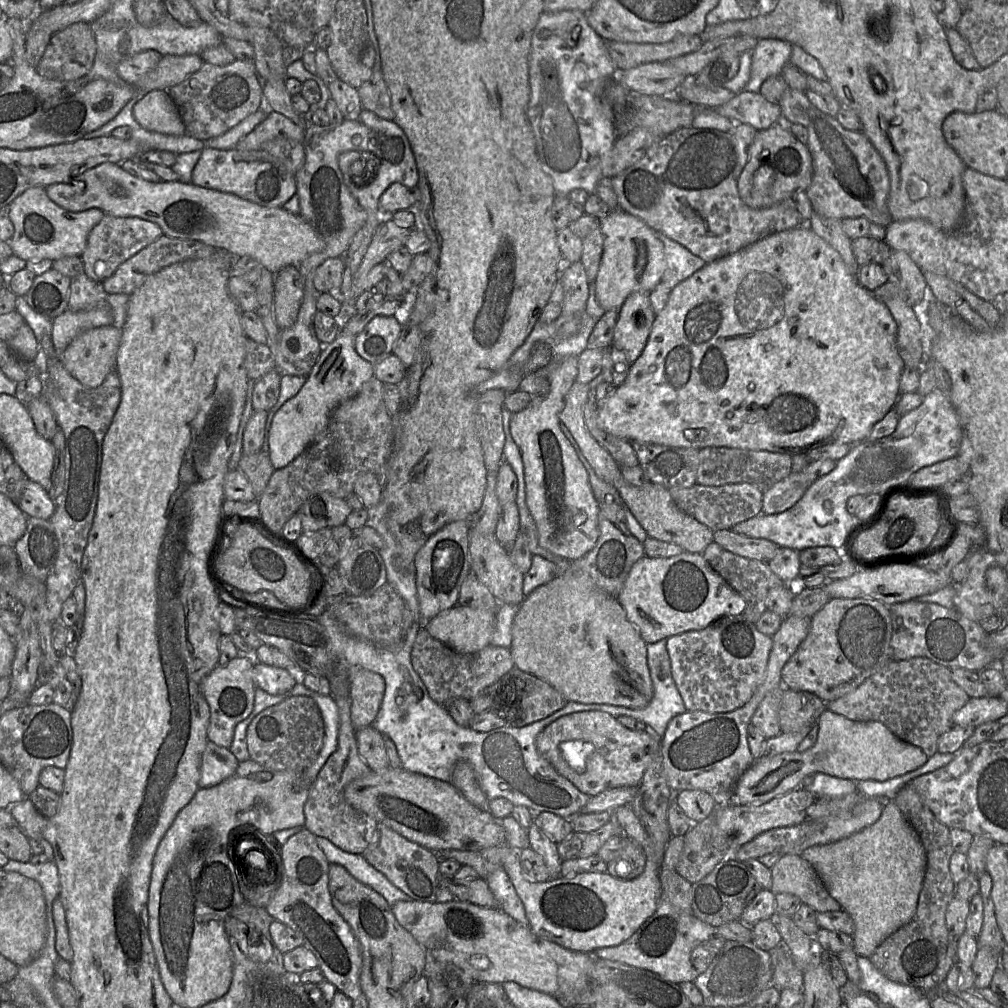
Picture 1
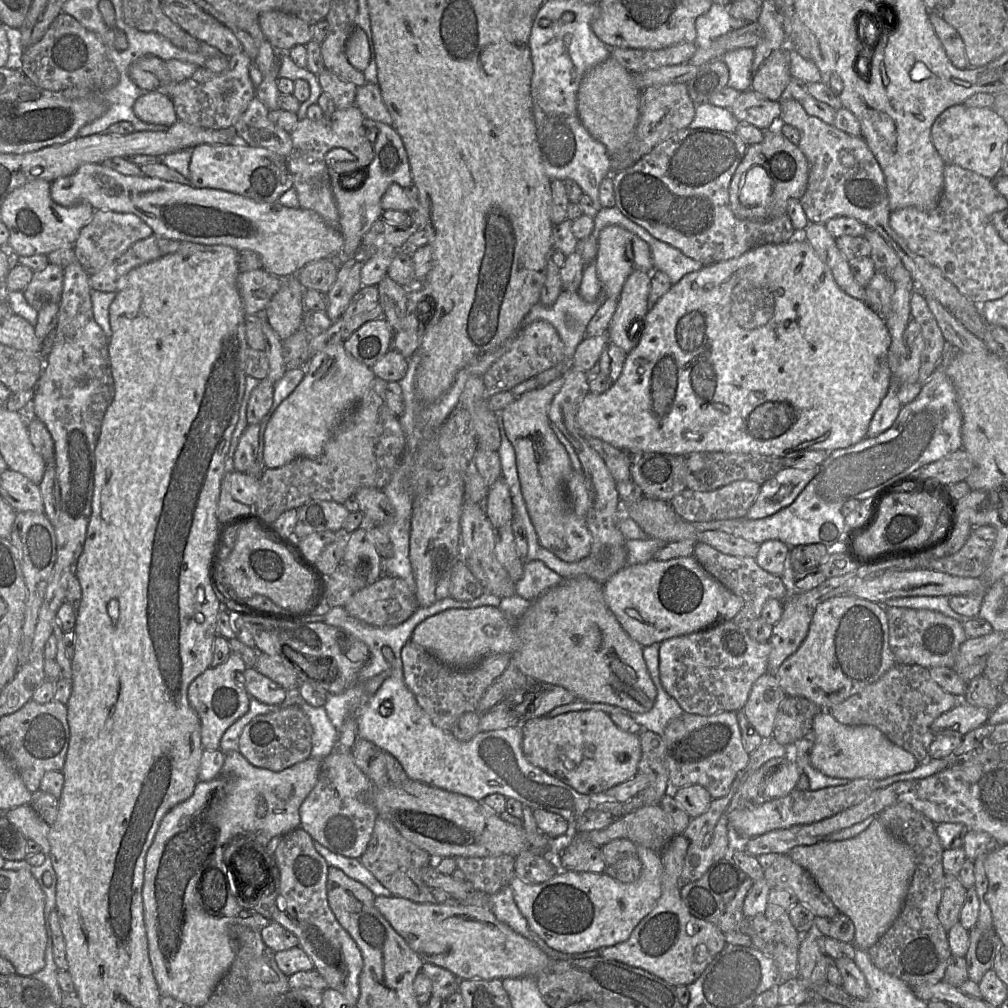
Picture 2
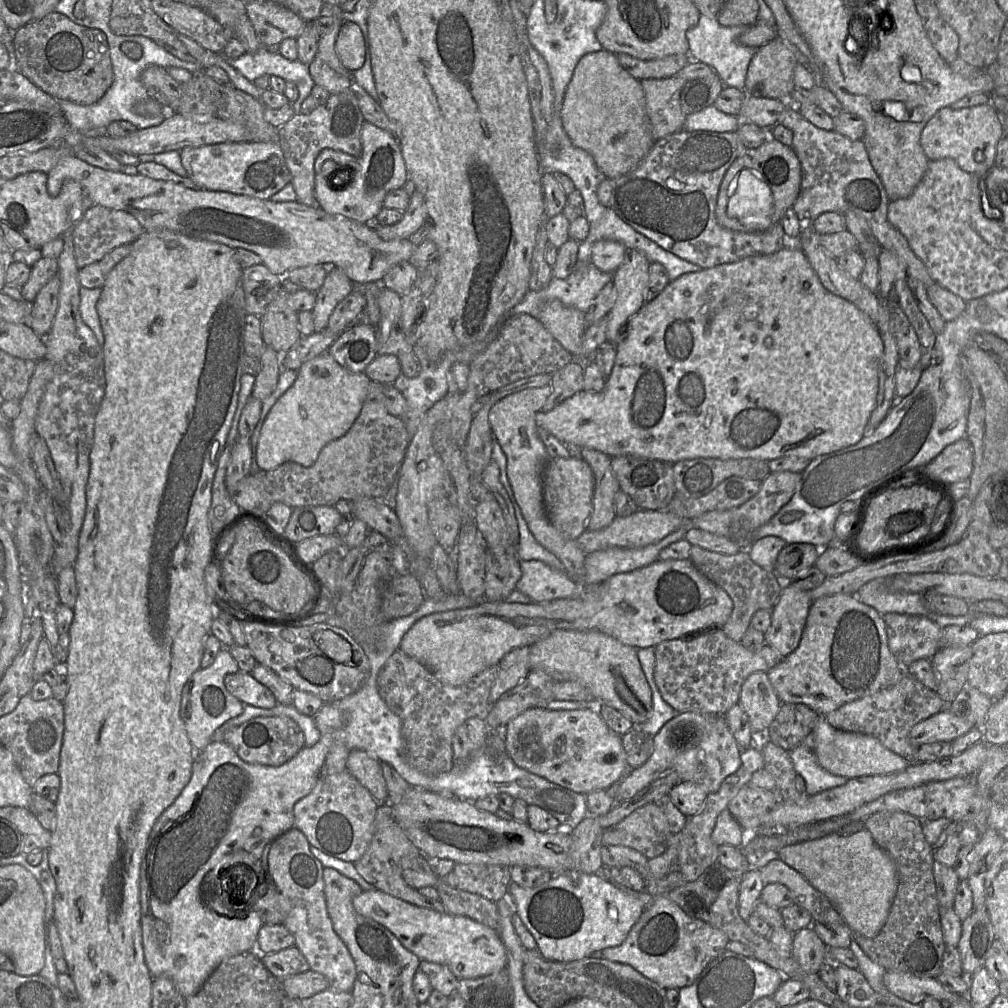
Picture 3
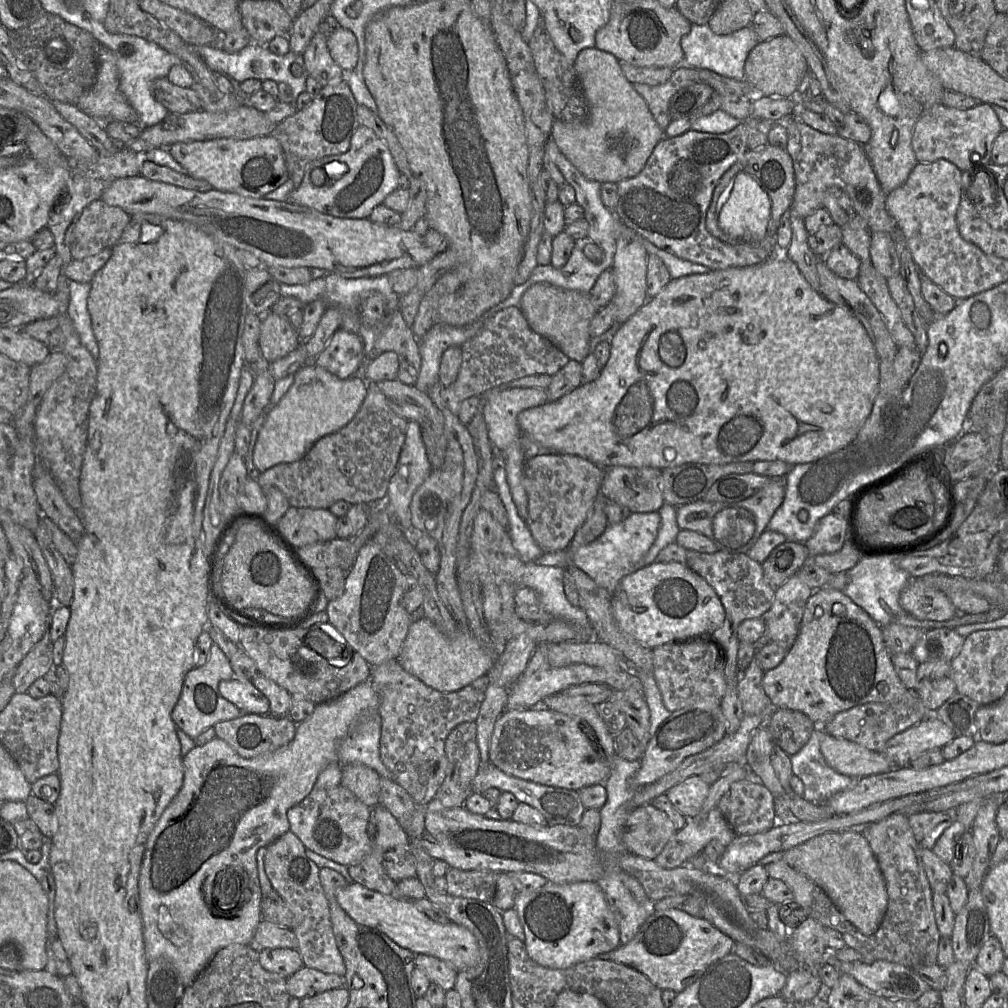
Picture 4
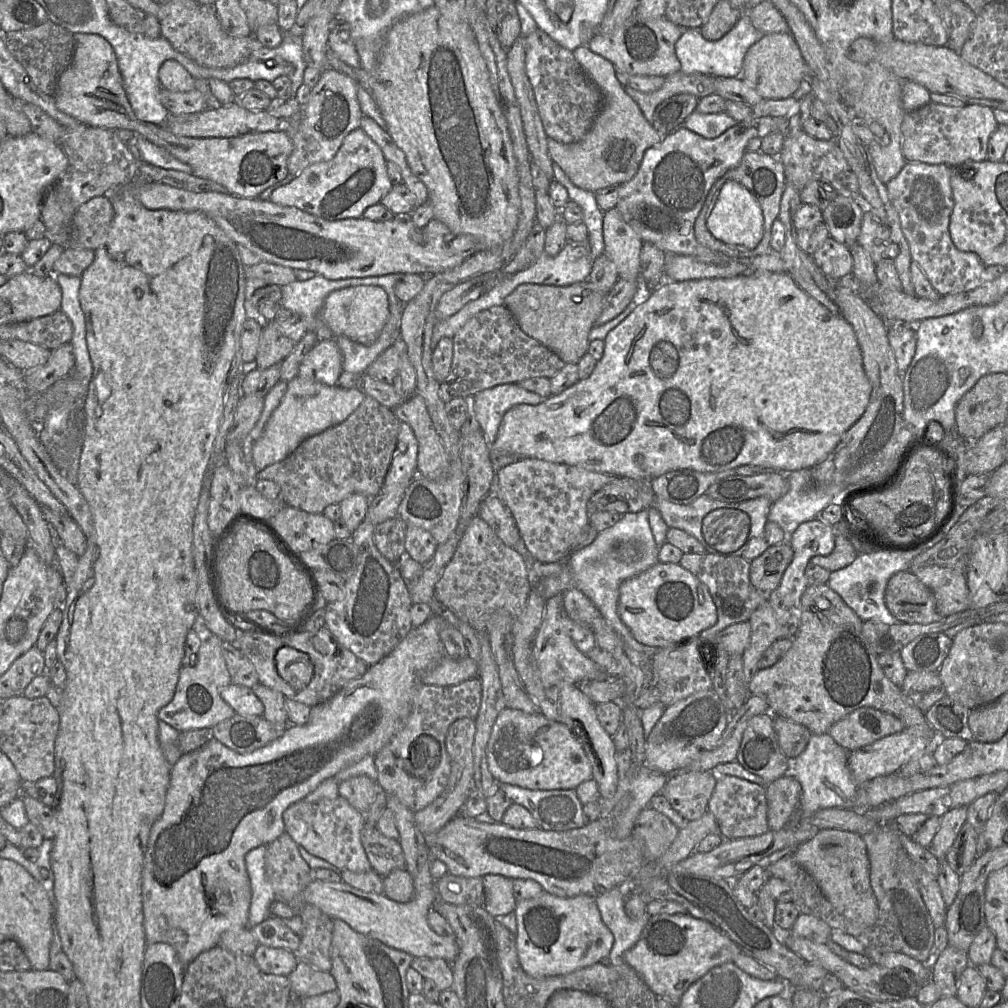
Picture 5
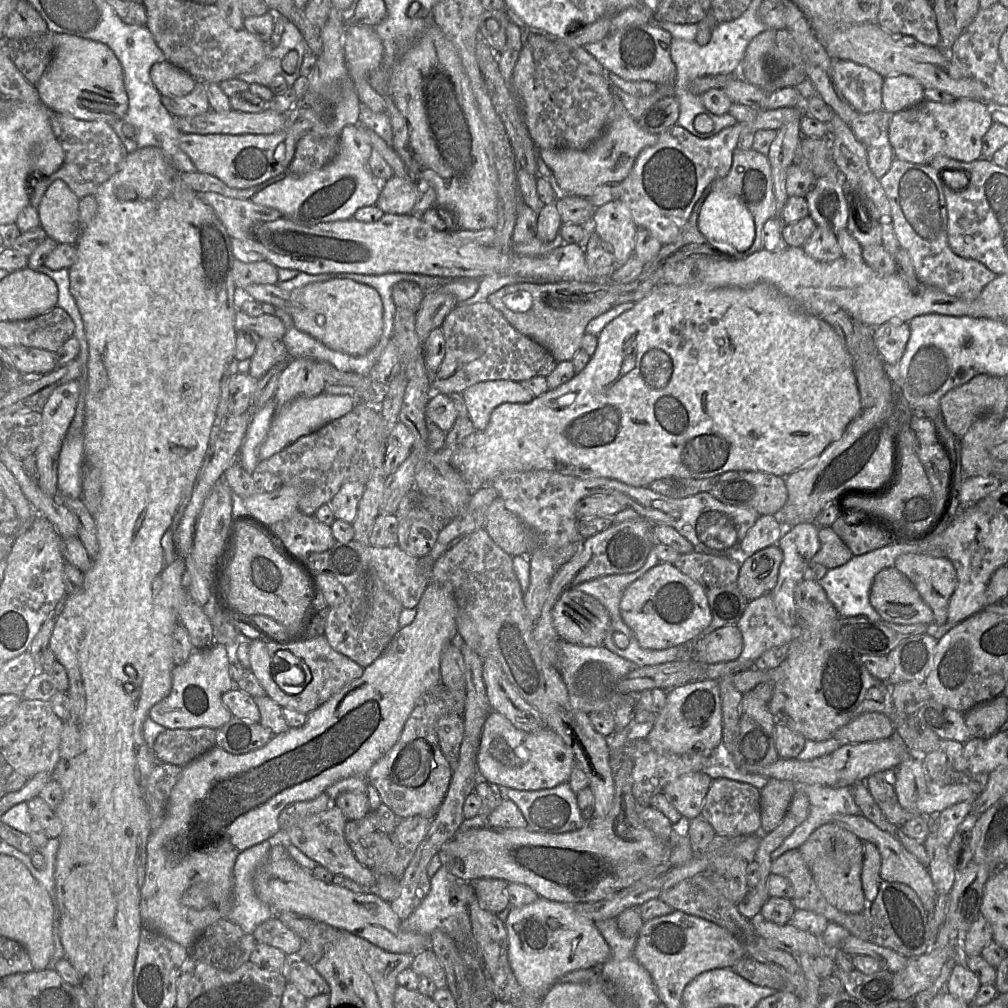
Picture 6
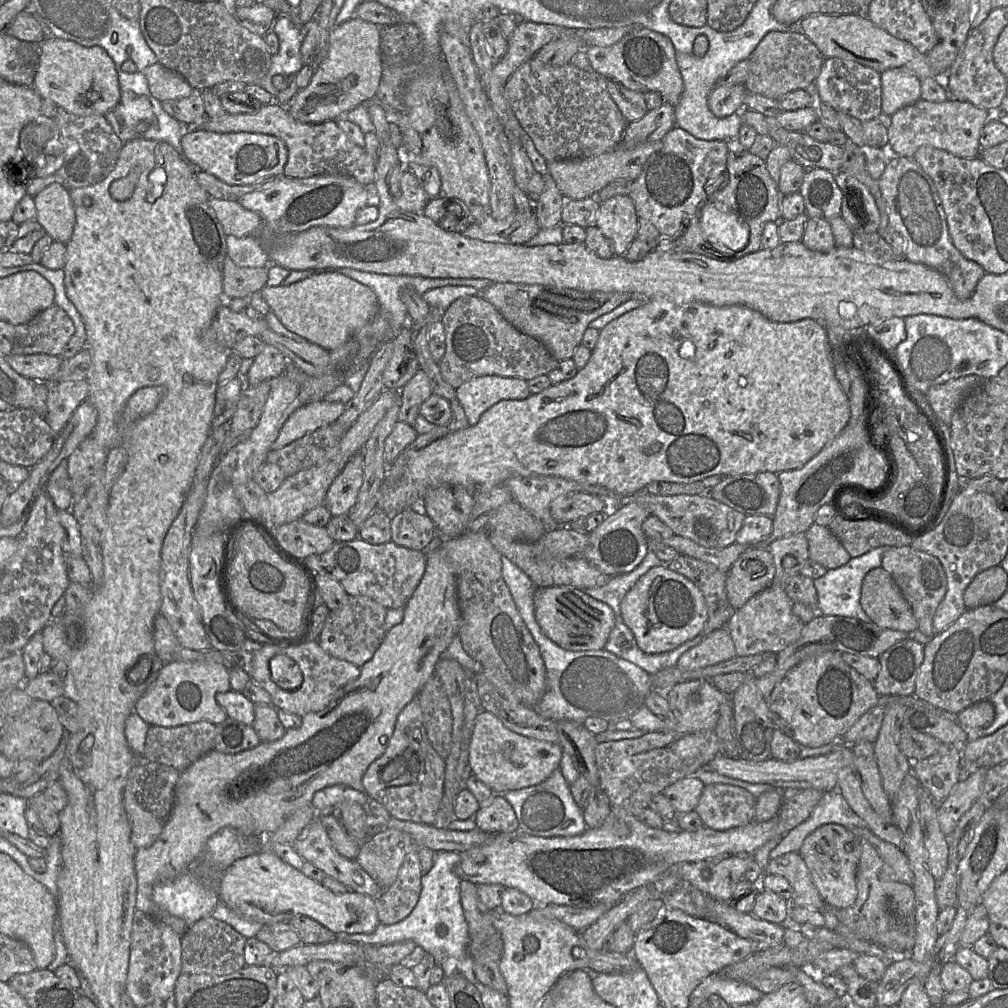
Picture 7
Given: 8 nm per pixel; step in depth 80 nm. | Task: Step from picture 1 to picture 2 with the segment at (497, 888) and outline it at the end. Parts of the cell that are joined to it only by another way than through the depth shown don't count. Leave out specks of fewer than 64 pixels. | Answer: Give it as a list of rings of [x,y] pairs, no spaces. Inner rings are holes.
[[[509,884],[489,897],[491,910],[496,918],[515,932],[530,939],[531,929],[514,900],[513,891]]]

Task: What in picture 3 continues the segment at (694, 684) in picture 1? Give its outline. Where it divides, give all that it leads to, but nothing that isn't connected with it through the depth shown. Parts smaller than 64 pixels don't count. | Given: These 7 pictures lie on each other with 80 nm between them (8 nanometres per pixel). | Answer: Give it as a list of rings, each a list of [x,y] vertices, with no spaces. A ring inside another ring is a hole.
[[[709,627],[703,631],[687,634],[684,639],[665,640],[655,646],[654,681],[664,699],[677,713],[698,712],[702,714],[724,715],[738,703],[742,684],[754,672],[767,673],[783,658],[768,644],[757,651],[749,651],[740,642],[729,638],[722,628]]]

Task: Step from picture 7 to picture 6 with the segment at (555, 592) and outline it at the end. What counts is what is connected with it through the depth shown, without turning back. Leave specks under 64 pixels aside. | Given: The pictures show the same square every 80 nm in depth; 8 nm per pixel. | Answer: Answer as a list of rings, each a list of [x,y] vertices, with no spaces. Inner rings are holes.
[[[573,587],[561,593],[552,617],[561,640],[589,647],[603,644],[610,623],[607,609],[597,599]]]

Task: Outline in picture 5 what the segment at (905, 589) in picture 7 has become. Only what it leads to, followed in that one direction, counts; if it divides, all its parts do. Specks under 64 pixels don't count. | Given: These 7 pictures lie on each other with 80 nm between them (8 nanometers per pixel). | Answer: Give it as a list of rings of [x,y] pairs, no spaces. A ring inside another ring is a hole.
[[[934,565],[909,570],[933,593],[937,610],[943,617],[970,608],[965,574]]]

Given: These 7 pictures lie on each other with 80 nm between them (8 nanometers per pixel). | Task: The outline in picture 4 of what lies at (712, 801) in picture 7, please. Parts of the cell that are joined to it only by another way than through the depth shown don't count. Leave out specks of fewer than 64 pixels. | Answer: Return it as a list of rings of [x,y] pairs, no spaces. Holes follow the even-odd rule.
[[[746,779],[732,783],[716,808],[736,835],[761,833],[778,823],[772,793]]]

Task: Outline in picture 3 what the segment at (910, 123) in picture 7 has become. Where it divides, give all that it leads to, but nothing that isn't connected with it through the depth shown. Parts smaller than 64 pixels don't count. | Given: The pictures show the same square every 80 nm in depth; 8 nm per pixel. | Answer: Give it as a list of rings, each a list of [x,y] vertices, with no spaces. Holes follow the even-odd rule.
[[[991,103],[969,108],[941,108],[925,125],[920,143],[930,161],[953,159],[973,176],[982,176],[995,165],[998,141],[1005,135],[1000,115]]]

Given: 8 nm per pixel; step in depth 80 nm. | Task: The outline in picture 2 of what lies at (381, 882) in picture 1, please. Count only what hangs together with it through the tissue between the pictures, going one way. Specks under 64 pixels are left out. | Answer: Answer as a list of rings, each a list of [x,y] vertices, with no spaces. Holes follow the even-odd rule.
[[[314,841],[316,851],[325,859],[329,866],[342,870],[348,877],[365,885],[375,896],[393,896],[376,877],[361,863],[360,858],[349,858],[334,853]]]

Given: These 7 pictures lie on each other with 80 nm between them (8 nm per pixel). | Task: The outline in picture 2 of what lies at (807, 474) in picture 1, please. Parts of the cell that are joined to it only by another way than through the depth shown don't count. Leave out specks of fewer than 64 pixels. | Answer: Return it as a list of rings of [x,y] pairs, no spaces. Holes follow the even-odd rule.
[[[816,467],[782,468],[760,486],[758,495],[745,518],[761,519],[789,506],[817,472]]]

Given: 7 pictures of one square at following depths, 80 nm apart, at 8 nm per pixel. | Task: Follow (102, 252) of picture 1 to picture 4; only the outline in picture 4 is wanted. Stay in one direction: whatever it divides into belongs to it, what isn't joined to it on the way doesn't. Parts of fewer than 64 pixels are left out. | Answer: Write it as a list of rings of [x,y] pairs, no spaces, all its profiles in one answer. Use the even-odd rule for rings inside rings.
[[[103,200],[92,201],[84,208],[72,231],[72,258],[81,260],[112,248],[131,221],[122,208],[110,206]]]

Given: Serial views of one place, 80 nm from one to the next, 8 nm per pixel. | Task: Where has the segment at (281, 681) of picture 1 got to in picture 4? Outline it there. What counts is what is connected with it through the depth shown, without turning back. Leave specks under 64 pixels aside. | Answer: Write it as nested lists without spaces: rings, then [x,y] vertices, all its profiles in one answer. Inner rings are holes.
[[[237,678],[219,683],[220,694],[233,703],[242,712],[252,714],[269,714],[269,700],[251,681]]]

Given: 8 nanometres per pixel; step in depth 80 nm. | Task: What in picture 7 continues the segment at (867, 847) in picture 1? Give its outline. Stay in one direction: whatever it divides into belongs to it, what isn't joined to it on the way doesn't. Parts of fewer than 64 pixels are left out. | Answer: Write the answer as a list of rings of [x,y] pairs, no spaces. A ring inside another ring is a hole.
[[[840,824],[822,825],[810,833],[803,841],[800,855],[810,870],[824,902],[835,908],[848,908],[857,898],[856,874],[863,841],[849,828]]]

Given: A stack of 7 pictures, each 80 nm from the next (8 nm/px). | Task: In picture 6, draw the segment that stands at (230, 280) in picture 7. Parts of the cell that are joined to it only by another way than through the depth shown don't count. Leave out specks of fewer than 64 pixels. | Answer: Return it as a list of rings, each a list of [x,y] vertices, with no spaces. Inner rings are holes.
[[[266,260],[255,263],[234,261],[232,276],[237,290],[244,290],[251,284],[278,285],[278,268]]]

